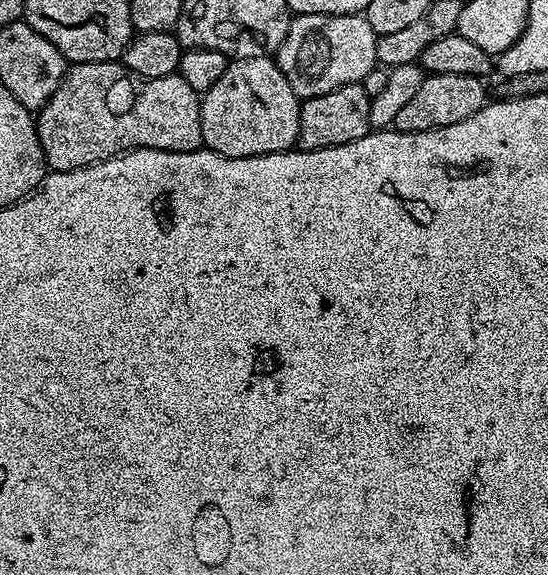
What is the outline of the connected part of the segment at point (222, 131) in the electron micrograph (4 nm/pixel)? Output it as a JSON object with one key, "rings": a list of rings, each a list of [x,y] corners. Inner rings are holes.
{"rings":[[[272,56],[239,57],[230,60],[227,71],[201,97],[201,139],[204,148],[225,157],[262,157],[268,153],[283,153],[297,145],[301,101],[291,91],[291,83],[283,75]]]}

